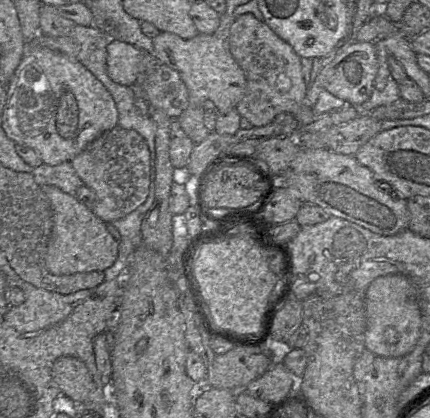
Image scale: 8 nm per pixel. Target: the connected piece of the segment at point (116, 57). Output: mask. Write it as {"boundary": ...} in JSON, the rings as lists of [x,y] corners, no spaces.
{"boundary":[[[114,39],[106,53],[107,73],[114,82],[132,87],[144,74],[144,53],[137,47]]]}

